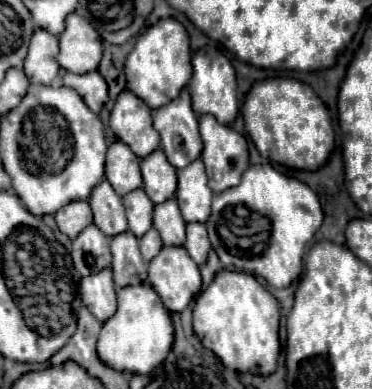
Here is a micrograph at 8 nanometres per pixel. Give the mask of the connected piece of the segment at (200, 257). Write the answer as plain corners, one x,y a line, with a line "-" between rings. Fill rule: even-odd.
189,223
189,225
187,225
187,241
185,241
183,247
189,251
191,259
193,259
197,265
203,265
203,263
207,261
209,249
211,249
211,243
209,243
205,225

